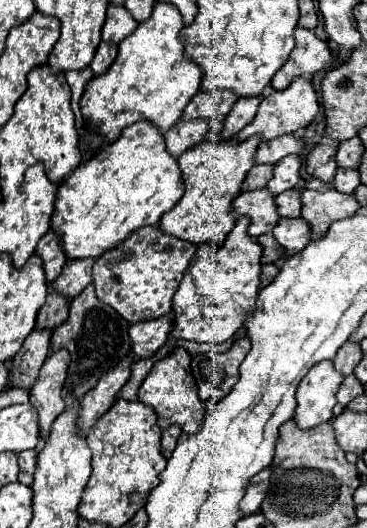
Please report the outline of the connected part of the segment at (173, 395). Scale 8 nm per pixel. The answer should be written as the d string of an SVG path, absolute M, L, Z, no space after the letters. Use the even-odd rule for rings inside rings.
M173 351L173 355L169 359L161 359L161 363L155 363L153 371L141 383L137 397L141 403L153 407L153 411L157 413L157 423L163 427L161 451L163 451L165 459L169 459L169 455L173 453L177 439L181 435L181 429L185 433L195 433L207 415L207 407L201 401L195 379L191 375L191 355L187 351ZM173 423L177 423L179 427Z

